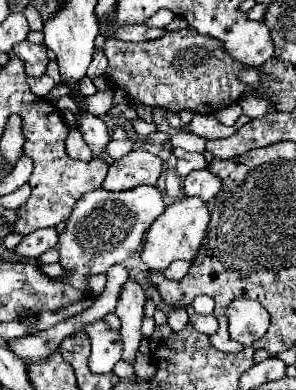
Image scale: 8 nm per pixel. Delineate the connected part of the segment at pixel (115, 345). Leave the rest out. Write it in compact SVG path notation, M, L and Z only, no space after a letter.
M104 318L96 320L94 324L82 326L82 332L88 334L92 344L90 354L90 370L96 374L110 372L114 364L122 358L122 338L118 330L112 330Z

